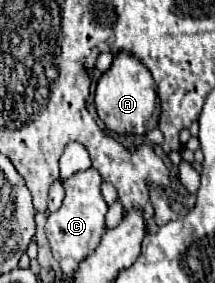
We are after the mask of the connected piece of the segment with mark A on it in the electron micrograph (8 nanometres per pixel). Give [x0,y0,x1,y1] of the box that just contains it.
[94,53,160,135]

